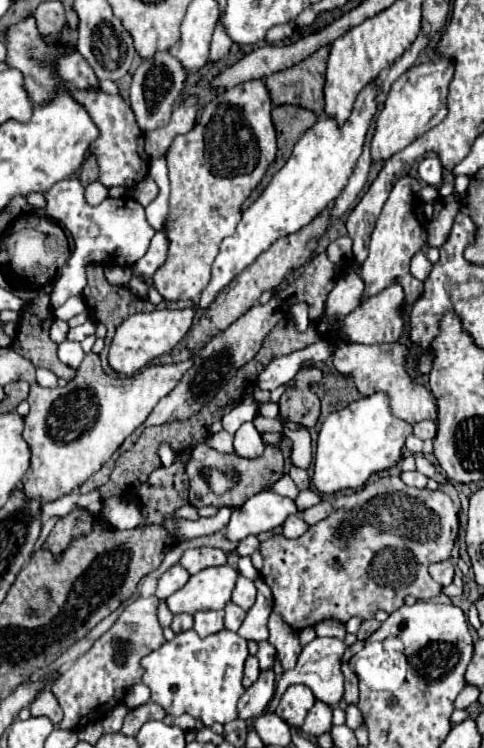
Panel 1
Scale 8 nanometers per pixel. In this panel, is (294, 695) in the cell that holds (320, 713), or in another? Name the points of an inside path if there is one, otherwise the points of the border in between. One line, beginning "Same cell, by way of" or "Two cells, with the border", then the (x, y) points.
Two cells, with the border (299, 730), (301, 729), (301, 726), (305, 723), (305, 718), (307, 717), (309, 710), (313, 707), (313, 704), (315, 704), (316, 700)

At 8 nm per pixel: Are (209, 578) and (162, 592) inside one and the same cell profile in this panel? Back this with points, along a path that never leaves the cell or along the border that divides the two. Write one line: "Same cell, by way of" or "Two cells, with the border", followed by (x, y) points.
Two cells, with the border (165, 600), (169, 598), (171, 594), (177, 592), (177, 590), (183, 588), (183, 586), (187, 584), (189, 578), (192, 575)

